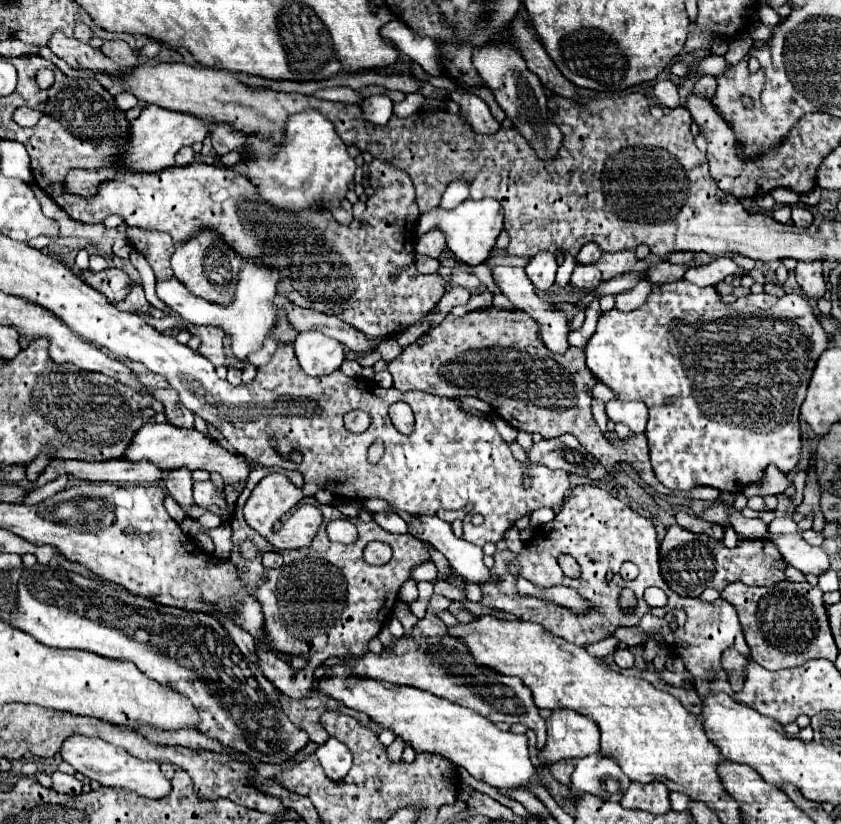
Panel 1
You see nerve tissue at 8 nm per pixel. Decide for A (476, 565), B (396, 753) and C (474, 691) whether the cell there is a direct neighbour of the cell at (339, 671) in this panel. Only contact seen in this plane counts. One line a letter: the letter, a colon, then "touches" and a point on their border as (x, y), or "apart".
A: apart
B: touches (401, 739)
C: touches (419, 689)

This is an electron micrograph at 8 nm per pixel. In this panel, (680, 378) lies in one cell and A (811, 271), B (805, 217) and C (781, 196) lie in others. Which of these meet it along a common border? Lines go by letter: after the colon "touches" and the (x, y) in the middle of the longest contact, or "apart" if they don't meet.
A: touches (805, 295)
B: apart
C: apart

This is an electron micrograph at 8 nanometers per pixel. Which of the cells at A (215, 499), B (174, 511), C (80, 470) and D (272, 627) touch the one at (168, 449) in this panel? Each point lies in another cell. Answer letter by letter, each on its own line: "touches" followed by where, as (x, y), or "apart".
A: touches (227, 508)
B: apart
C: touches (146, 460)
D: touches (245, 484)

